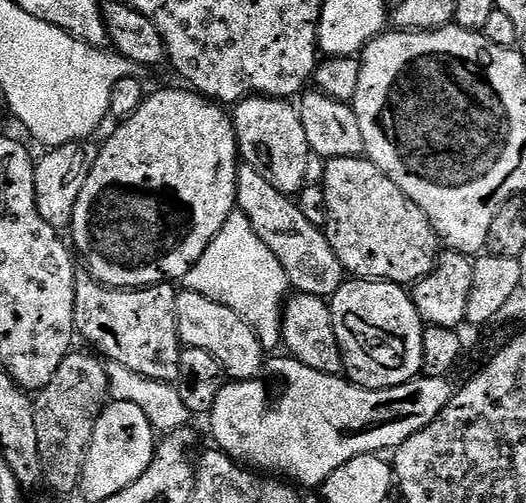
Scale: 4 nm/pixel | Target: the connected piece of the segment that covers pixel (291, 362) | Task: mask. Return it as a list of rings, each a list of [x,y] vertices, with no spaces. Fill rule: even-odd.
[[[290,355],[282,356],[272,361],[270,358],[258,377],[224,384],[217,395],[217,403],[211,408],[209,420],[211,433],[215,436],[214,444],[224,453],[244,466],[271,475],[282,475],[299,487],[322,486],[323,481],[329,479],[333,471],[337,471],[337,467],[349,463],[349,459],[357,459],[357,455],[383,455],[398,449],[401,443],[405,443],[405,439],[429,427],[429,423],[433,423],[433,419],[437,419],[437,415],[441,415],[441,411],[445,411],[451,401],[453,385],[445,377],[420,375],[414,381],[407,381],[397,387],[363,389],[360,385],[354,385],[346,376],[313,371],[313,367],[305,367],[305,363],[296,361]]]

